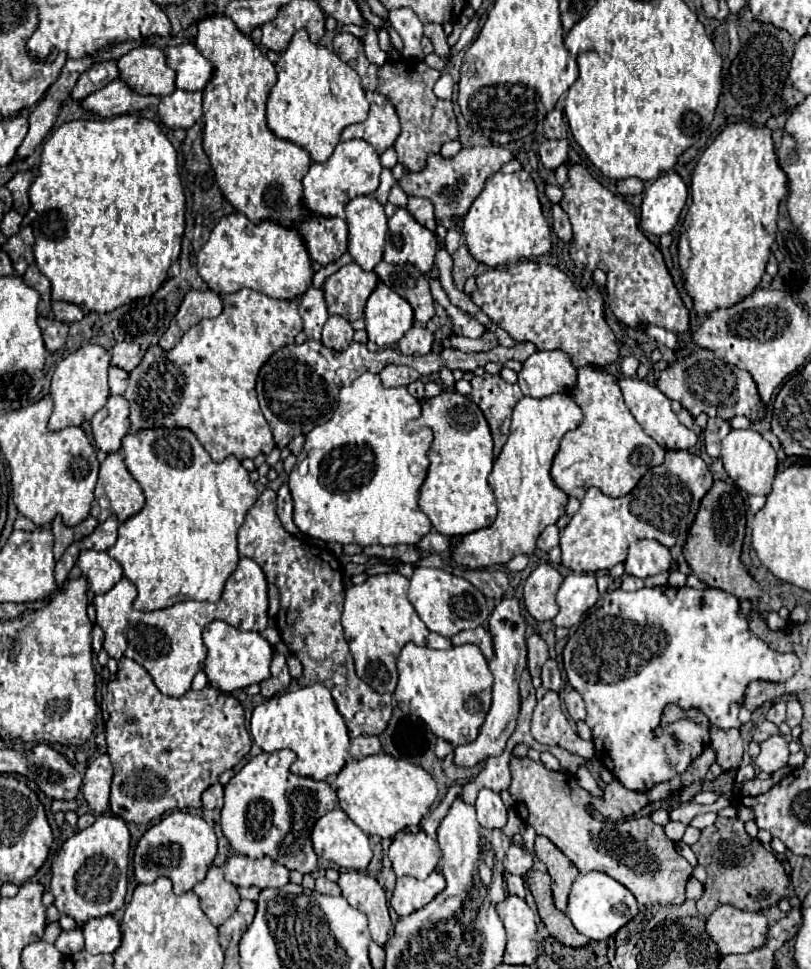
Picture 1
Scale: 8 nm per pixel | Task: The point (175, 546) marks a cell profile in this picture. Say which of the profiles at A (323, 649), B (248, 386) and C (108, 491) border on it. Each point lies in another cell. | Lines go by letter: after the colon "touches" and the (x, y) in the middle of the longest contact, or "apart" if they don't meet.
A: touches (243, 521)
B: touches (196, 437)
C: touches (137, 482)

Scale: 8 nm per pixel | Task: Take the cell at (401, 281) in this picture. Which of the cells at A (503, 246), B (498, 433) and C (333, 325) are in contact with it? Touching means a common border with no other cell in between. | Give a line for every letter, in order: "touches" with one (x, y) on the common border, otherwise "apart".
A: apart
B: apart
C: apart

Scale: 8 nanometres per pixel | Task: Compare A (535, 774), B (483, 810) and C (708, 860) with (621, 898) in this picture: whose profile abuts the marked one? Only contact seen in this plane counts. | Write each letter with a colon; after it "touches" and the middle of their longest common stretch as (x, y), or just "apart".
A: touches (616, 881)
B: apart
C: apart

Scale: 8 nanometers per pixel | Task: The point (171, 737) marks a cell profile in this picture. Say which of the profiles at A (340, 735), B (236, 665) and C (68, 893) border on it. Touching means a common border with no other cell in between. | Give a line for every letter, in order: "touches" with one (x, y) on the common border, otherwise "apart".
A: touches (250, 736)
B: touches (217, 689)
C: touches (120, 817)

